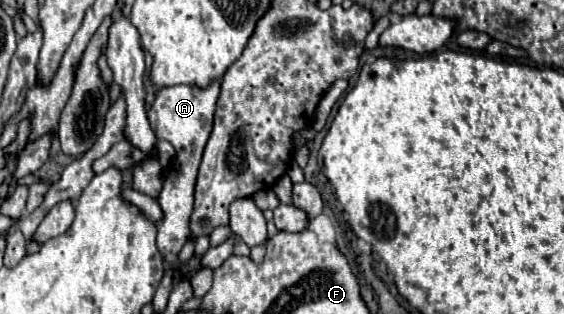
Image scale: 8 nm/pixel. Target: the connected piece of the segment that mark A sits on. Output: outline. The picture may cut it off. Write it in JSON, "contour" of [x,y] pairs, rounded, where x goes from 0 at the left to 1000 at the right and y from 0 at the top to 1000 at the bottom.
{"contour":[[[378,252],[367,277],[349,277],[349,271],[307,271],[307,277],[289,277],[268,341],[261,354],[264,392],[271,385],[271,417],[278,443],[300,449],[314,497],[296,541],[294,570],[289,586],[289,608],[282,615],[278,640],[293,672],[289,704],[278,710],[278,787],[289,812],[289,825],[303,844],[317,838],[317,799],[328,780],[328,768],[339,755],[339,723],[335,723],[335,691],[342,672],[342,596],[346,596],[346,551],[356,519],[356,494],[363,475],[363,455],[371,443],[374,404],[378,404],[378,360],[381,334],[388,315],[392,264]]]}

